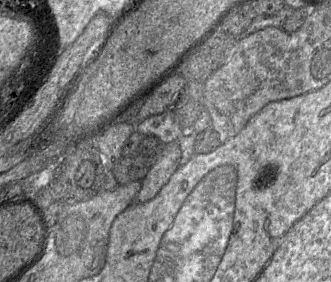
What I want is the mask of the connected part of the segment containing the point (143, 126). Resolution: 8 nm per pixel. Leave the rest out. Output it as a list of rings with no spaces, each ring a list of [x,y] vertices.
[[[173,108],[137,123],[135,131],[144,136],[154,136],[163,144],[177,142],[187,132],[178,123]]]

